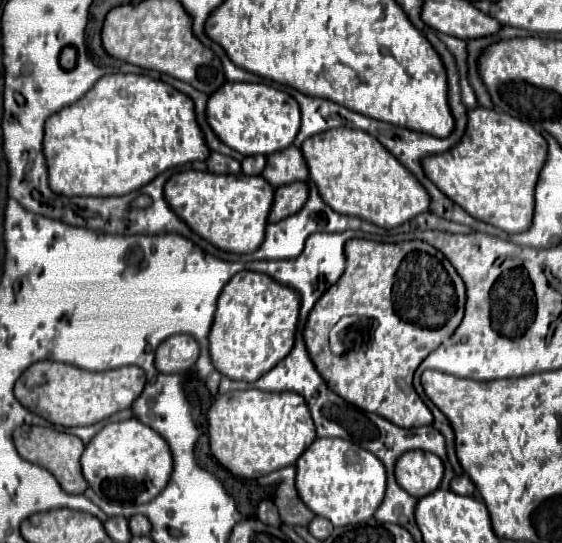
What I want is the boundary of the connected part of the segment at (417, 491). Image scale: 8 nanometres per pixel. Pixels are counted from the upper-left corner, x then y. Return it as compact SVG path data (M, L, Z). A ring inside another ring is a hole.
M407 451L395 465L397 483L413 497L421 499L435 491L443 481L443 463L427 451Z

